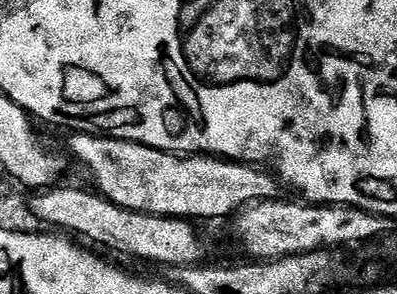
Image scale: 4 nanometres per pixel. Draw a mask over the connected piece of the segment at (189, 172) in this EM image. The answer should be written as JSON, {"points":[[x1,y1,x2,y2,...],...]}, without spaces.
{"points":[[73,136,69,152,89,171,97,183,96,191,106,200,152,216,179,216,193,222,216,216,229,218,258,200,276,200,279,196,278,181,261,172,265,170,260,167,208,154,161,152,129,138,112,140,109,136]]}

